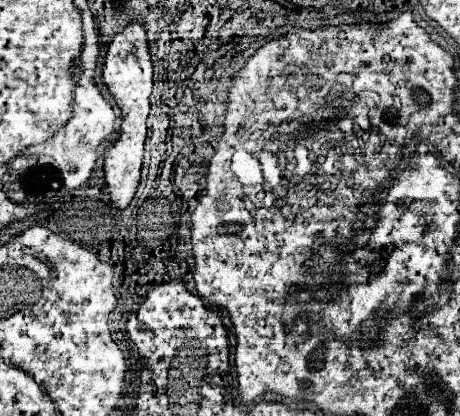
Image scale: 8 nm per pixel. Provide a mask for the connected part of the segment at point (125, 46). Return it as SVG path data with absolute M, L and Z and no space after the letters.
M133 19L129 25L125 25L119 33L115 33L113 41L109 43L109 49L105 53L103 63L103 83L107 85L109 93L117 101L121 109L121 135L119 141L105 151L105 183L111 193L111 201L125 209L139 185L139 171L143 163L143 143L147 137L147 115L149 115L149 95L153 87L153 61L149 53L149 41L147 41L147 29L141 21Z

